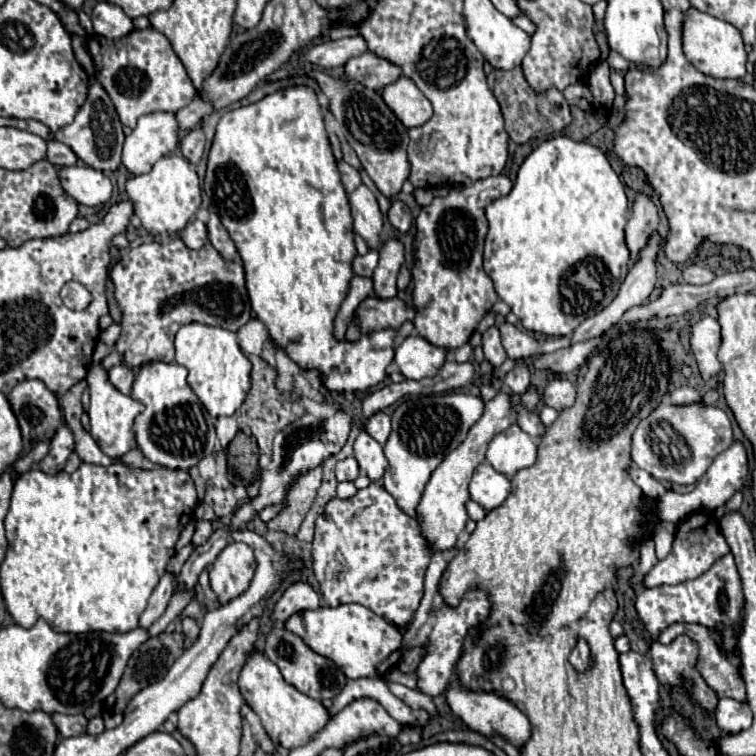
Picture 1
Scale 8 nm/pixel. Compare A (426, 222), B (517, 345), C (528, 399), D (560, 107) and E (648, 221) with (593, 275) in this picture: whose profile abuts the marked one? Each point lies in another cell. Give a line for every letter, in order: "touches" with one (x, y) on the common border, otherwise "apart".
A: touches (487, 274)
B: touches (557, 337)
C: apart
D: touches (554, 134)
E: touches (624, 233)

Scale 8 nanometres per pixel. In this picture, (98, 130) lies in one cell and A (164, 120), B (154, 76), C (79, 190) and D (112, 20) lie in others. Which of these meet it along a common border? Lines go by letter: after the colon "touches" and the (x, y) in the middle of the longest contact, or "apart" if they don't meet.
A: touches (121, 152)
B: touches (110, 99)
C: touches (93, 167)
D: apart

